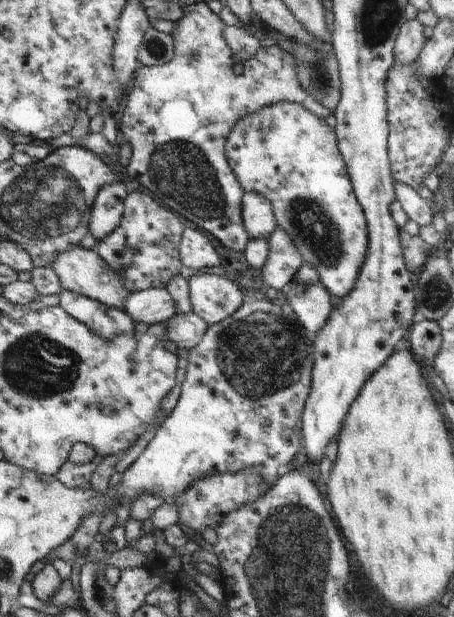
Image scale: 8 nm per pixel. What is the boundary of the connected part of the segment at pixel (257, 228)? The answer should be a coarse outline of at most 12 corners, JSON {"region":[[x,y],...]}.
{"region":[[242,193],[242,223],[250,239],[276,229],[272,205]]}

